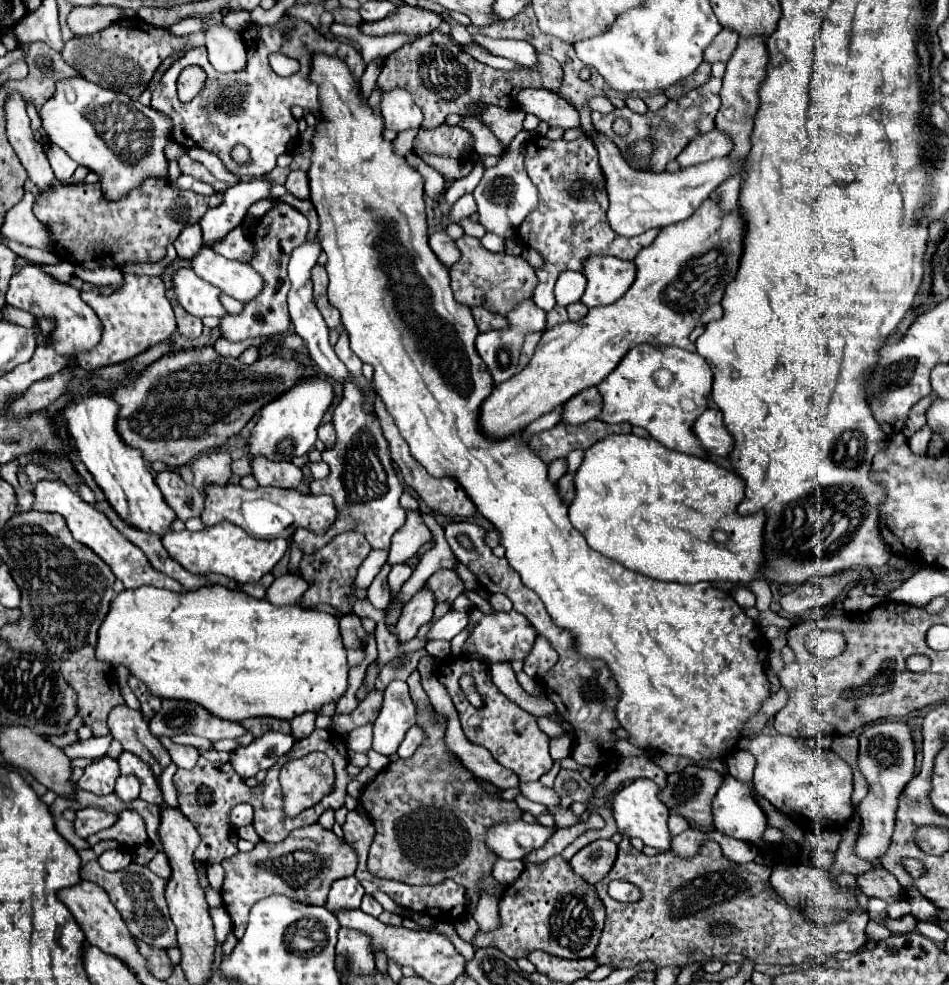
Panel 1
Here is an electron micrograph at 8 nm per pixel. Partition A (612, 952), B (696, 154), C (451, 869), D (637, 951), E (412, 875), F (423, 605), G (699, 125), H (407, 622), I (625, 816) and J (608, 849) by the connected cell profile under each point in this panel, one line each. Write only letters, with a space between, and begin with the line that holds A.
A D
B
C E
F H
G
I
J

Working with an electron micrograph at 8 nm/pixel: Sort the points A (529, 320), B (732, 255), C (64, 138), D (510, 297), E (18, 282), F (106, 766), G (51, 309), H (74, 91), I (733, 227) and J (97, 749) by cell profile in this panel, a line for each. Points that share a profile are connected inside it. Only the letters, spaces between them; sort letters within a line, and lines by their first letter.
A
B I
C H
D
E G
F
J

